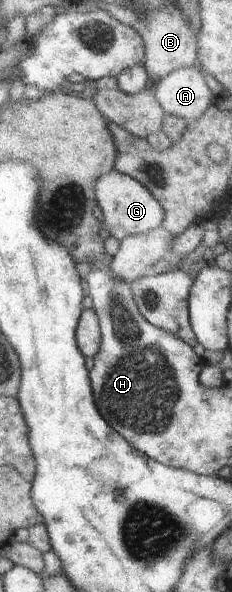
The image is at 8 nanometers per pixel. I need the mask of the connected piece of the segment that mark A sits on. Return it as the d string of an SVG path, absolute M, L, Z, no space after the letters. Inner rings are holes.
M197 66L167 74L157 82L154 94L166 115L181 118L186 124L200 118L213 99L204 74Z

